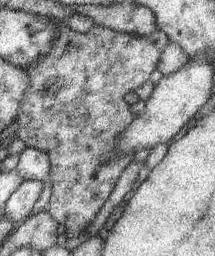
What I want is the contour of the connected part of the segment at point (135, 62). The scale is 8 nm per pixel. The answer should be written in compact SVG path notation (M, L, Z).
M62 22L53 41L53 51L43 55L41 63L27 67L31 85L19 107L17 137L28 147L45 151L51 159L52 196L47 210L57 223L66 227L67 239L81 235L94 223L107 199L111 198L121 175L136 159L133 150L125 151L119 145L123 131L137 117L125 102L125 97L151 79L151 73L158 70L163 51L169 43L170 38L162 30L151 36L139 36L112 31L95 22L89 33L78 33Z

